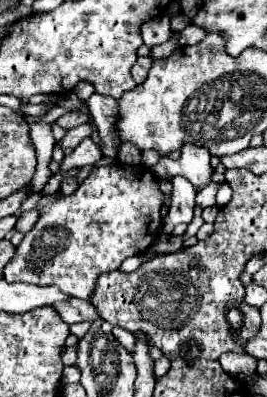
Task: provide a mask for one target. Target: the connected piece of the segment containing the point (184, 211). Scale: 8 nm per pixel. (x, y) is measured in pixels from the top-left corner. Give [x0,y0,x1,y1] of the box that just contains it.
[162,177,196,233]

